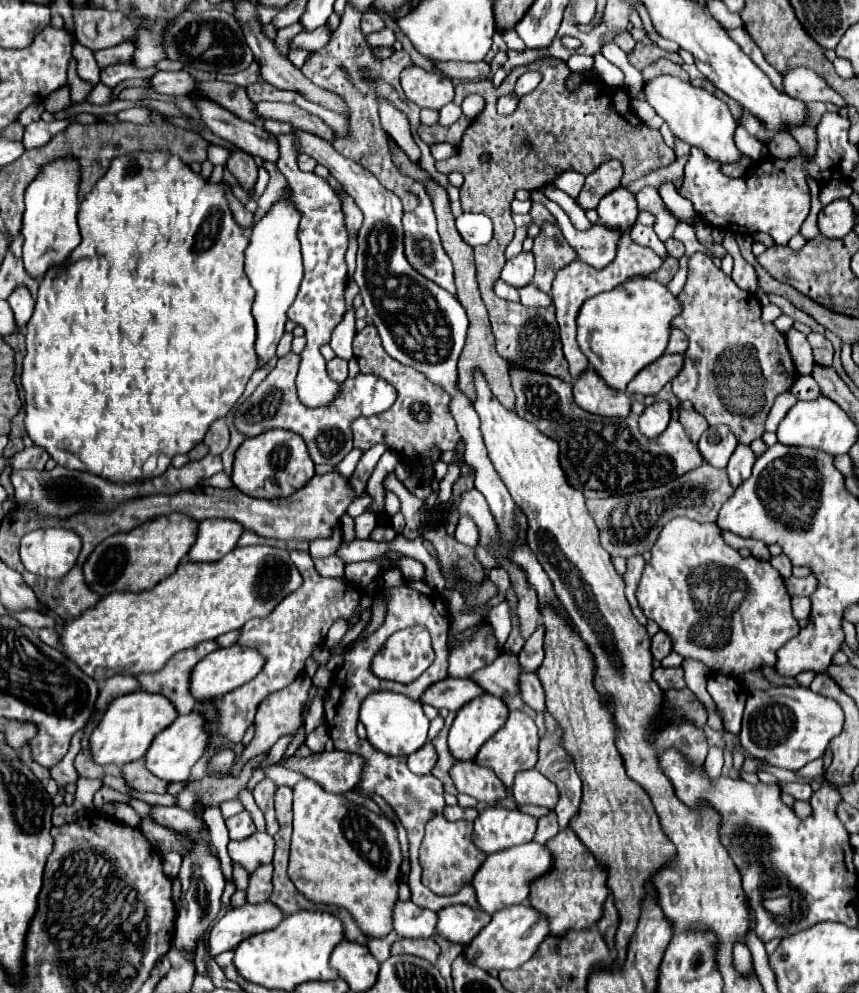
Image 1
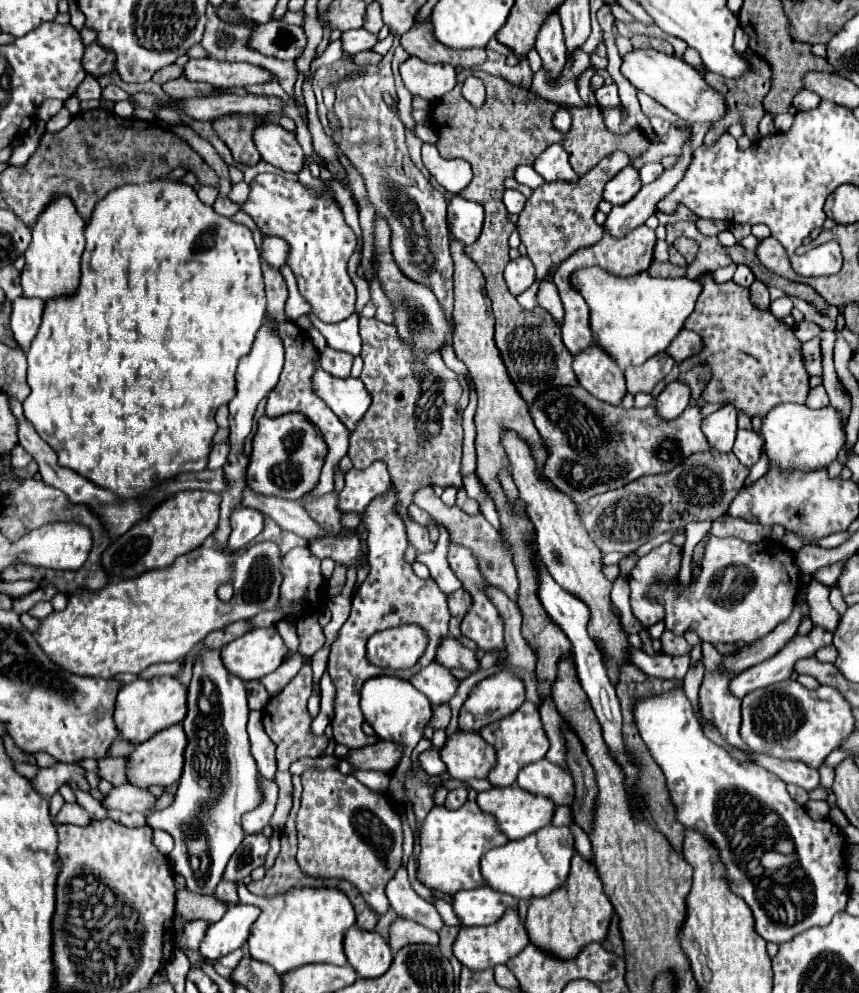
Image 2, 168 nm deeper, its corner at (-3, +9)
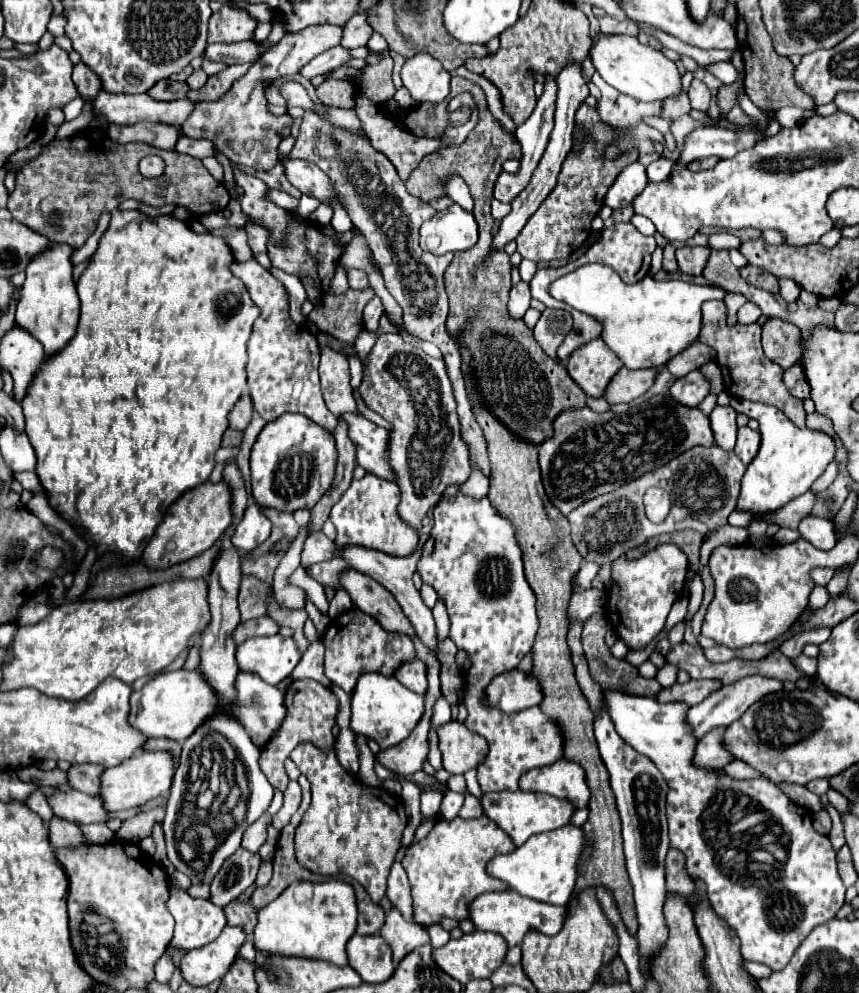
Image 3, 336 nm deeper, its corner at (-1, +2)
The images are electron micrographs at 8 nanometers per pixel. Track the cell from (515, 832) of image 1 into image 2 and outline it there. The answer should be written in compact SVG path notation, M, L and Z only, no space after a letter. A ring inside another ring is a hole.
M518 786L492 788L488 792L478 792L476 802L478 802L478 806L484 814L488 812L496 820L496 826L500 828L502 834L508 836L508 840L520 840L520 838L548 826L552 822L552 814L554 814L554 808L556 808L556 804L552 804L552 800L524 792Z

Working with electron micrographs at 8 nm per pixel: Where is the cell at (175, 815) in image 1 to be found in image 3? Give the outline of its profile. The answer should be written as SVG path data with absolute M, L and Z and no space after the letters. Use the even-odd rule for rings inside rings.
M74 789L48 795L48 805L52 807L54 817L72 821L78 825L100 823L106 817L98 795L82 795L80 791L74 791Z

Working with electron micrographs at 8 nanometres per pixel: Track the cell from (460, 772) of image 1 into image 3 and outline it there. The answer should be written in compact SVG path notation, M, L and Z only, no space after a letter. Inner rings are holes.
M450 721L446 725L440 725L436 733L446 771L454 775L464 775L468 769L478 767L486 759L486 739L470 731L464 723Z

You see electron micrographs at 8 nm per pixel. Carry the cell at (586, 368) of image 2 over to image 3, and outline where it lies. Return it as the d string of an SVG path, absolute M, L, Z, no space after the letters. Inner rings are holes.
M602 337L578 347L568 359L568 373L588 397L602 397L612 375L622 369L620 357L610 351Z

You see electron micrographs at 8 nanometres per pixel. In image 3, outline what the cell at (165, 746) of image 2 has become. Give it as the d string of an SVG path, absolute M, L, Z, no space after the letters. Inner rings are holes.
M144 751L134 755L134 759L126 759L114 769L104 769L100 783L100 797L106 811L122 811L140 807L150 799L164 795L170 789L170 779L174 775L174 761L170 753L162 751Z

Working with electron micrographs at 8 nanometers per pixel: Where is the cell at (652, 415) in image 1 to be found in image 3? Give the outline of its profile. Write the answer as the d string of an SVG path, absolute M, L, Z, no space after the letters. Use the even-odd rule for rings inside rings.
M690 371L688 375L676 379L670 389L670 395L686 407L696 407L708 393L710 381L700 371Z

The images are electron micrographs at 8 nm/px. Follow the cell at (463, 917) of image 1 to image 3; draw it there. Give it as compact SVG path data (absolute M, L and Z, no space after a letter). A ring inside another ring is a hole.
M516 891L484 893L470 907L470 917L472 917L476 929L502 935L508 943L508 949L522 945L522 939L528 931L538 931L538 933L544 933L544 935L556 935L562 929L566 913L568 913L566 905L556 907L556 905L550 905L550 903L534 901L534 899L528 899L528 897L522 897Z

